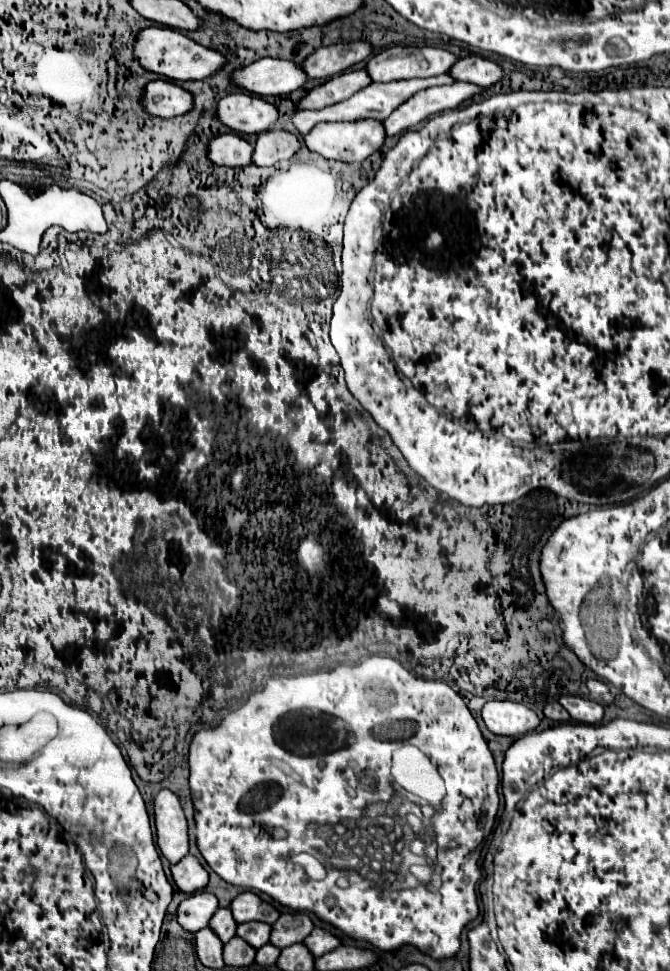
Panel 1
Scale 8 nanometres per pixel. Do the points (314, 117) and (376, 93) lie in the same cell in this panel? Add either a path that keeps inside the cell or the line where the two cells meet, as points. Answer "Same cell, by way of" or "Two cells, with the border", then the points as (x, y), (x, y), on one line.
Same cell, by way of (348, 111)

